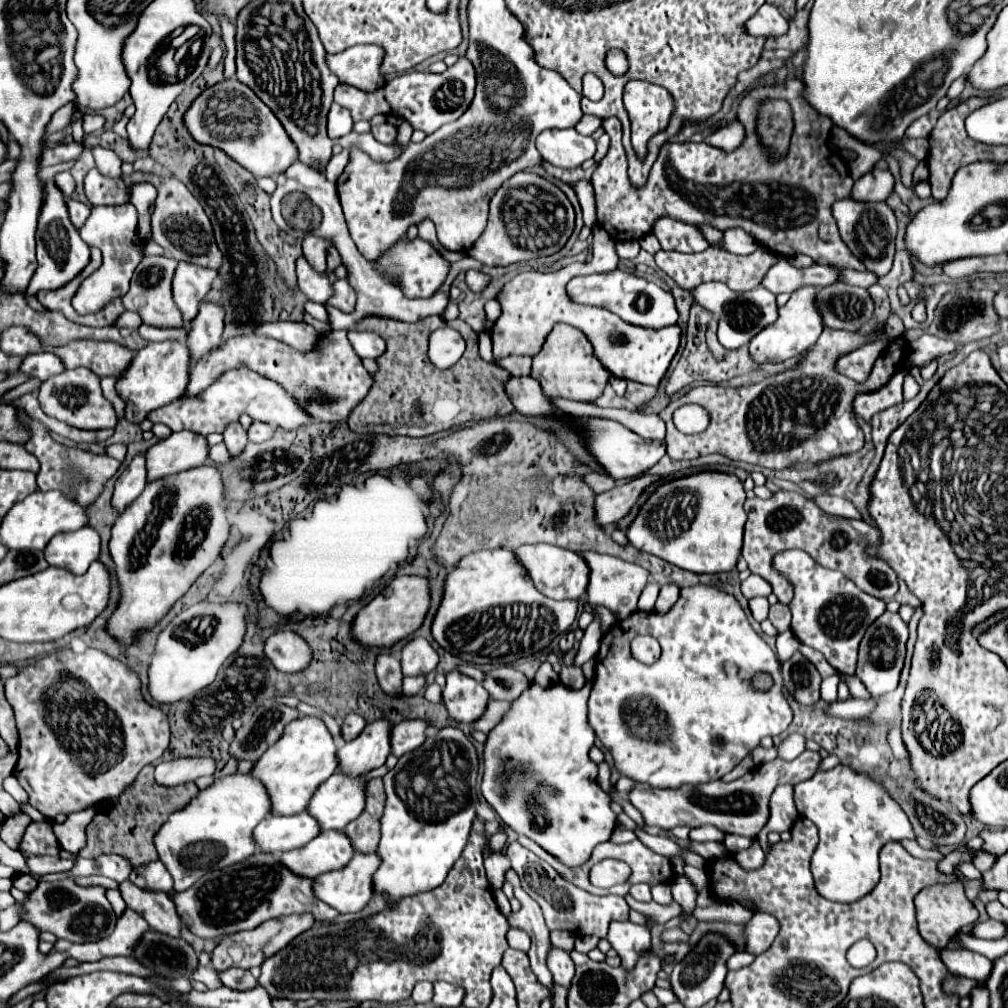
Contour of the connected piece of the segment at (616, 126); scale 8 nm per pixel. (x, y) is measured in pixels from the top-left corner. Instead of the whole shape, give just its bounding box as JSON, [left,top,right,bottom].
[592,80,866,270]

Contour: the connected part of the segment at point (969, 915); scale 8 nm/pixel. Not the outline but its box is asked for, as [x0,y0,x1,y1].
[914,880,978,950]

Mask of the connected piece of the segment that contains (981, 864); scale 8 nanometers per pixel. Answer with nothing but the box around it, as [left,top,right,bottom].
[974,850,996,872]

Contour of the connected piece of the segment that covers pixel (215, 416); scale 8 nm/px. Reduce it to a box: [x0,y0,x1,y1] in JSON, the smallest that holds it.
[146,368,310,436]

